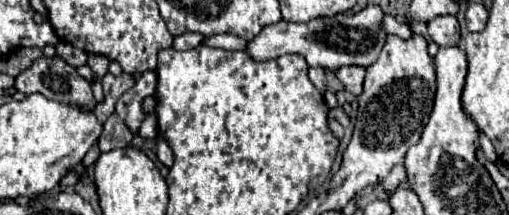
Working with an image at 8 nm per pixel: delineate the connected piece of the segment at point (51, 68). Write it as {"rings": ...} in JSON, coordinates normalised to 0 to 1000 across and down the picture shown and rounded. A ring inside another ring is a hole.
{"rings":[[[83,260],[71,288],[63,288],[59,316],[31,353],[31,419],[51,447],[79,428],[98,465],[153,484],[169,512],[181,512],[189,493],[177,381],[169,381],[145,307],[130,298],[114,260]]]}

